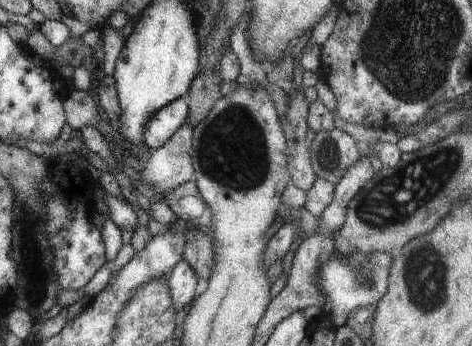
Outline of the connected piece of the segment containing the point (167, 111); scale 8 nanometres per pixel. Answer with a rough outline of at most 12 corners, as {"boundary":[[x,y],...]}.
{"boundary":[[187,95],[165,104],[145,126],[145,142],[163,146],[187,120]]}

